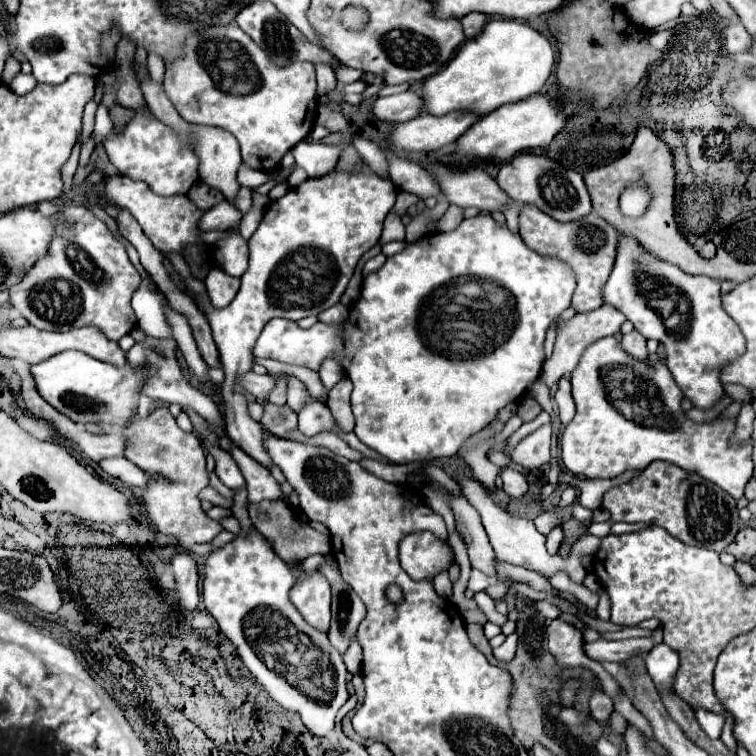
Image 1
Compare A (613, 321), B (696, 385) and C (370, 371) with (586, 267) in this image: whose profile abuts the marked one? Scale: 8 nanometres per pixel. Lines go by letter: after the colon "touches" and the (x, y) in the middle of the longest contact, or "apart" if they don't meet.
A: touches (590, 310)
B: touches (611, 270)
C: touches (554, 257)

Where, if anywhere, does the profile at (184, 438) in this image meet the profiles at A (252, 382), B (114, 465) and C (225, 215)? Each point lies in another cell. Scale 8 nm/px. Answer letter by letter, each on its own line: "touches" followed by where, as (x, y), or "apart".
A: apart
B: touches (141, 470)
C: apart

